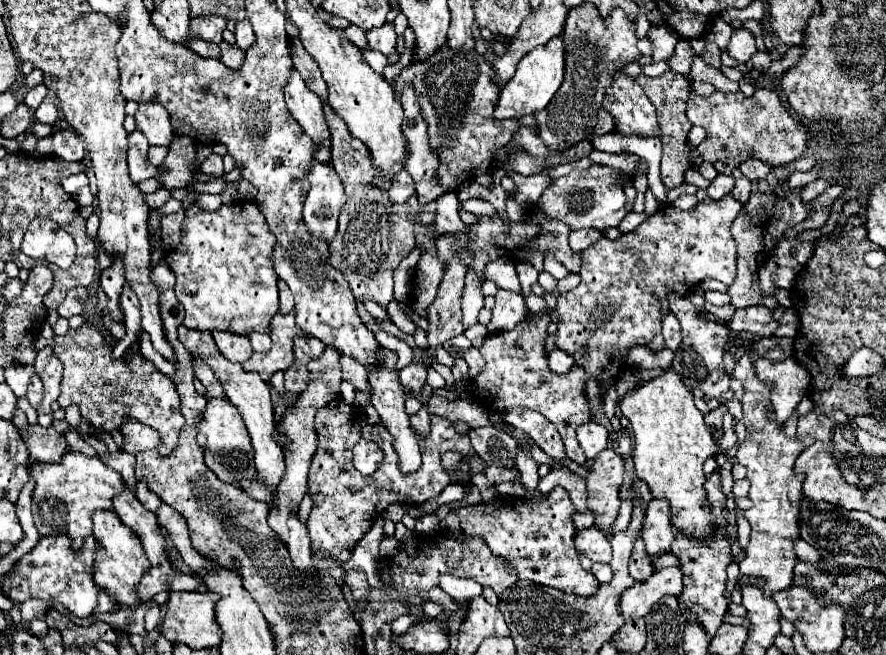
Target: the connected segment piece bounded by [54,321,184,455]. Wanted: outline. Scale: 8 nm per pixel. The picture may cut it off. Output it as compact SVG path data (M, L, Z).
M86 321L82 327L72 329L64 337L56 337L54 353L60 357L64 365L62 373L62 393L58 403L62 409L68 405L78 405L82 417L98 429L112 433L120 429L126 419L140 421L150 425L160 435L160 455L170 455L176 447L178 433L184 425L184 417L180 411L180 397L174 389L174 383L156 369L156 365L144 359L138 351L132 357L112 357L112 343L106 339L102 327L94 321Z

